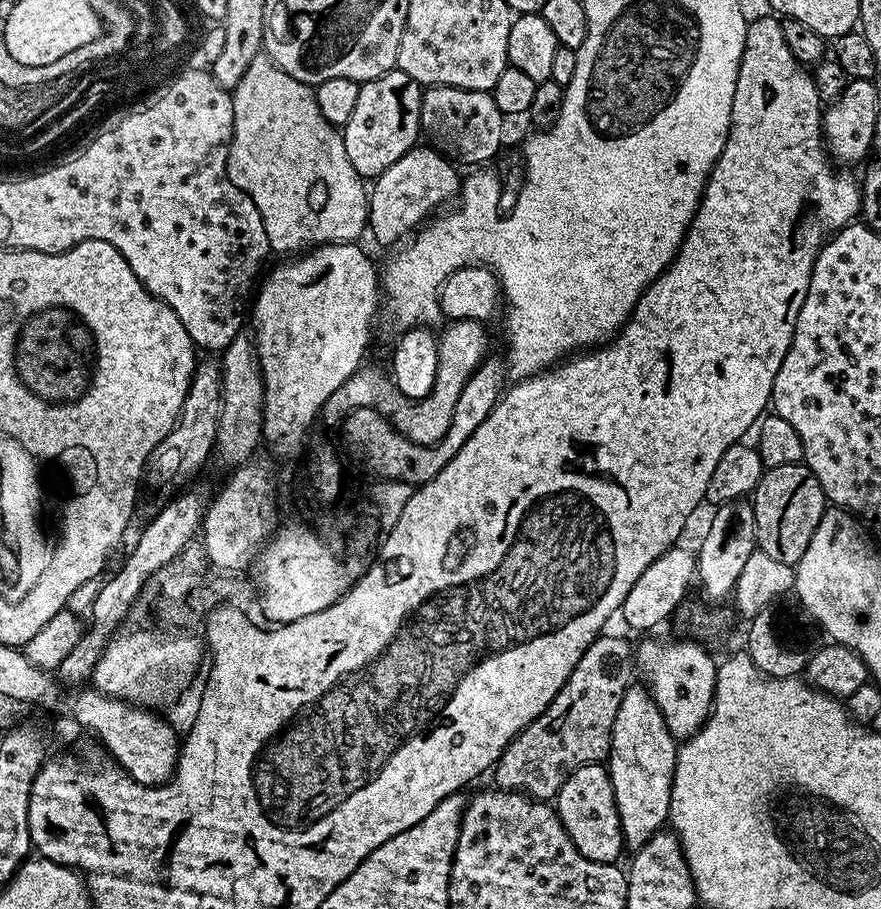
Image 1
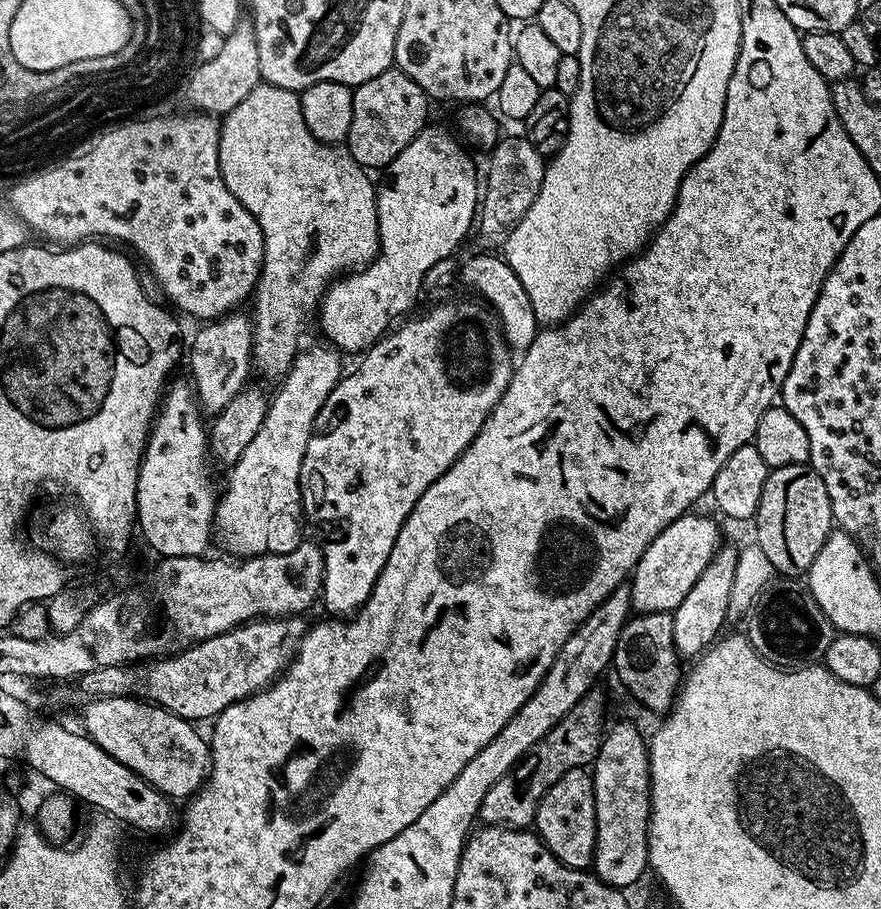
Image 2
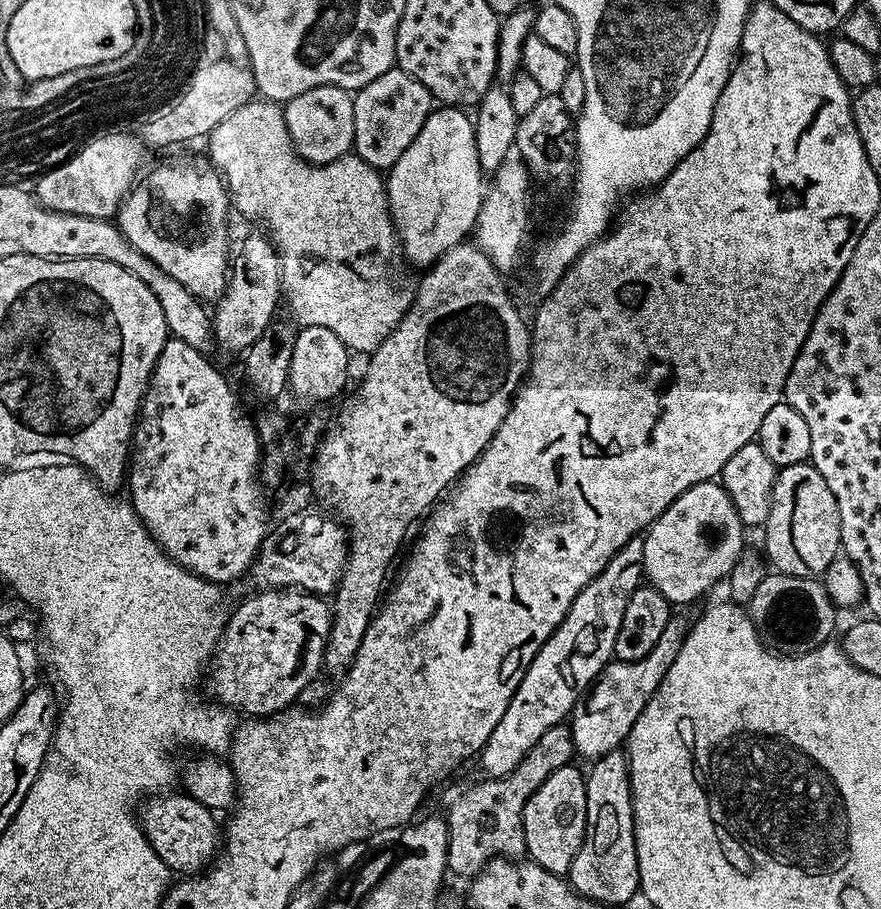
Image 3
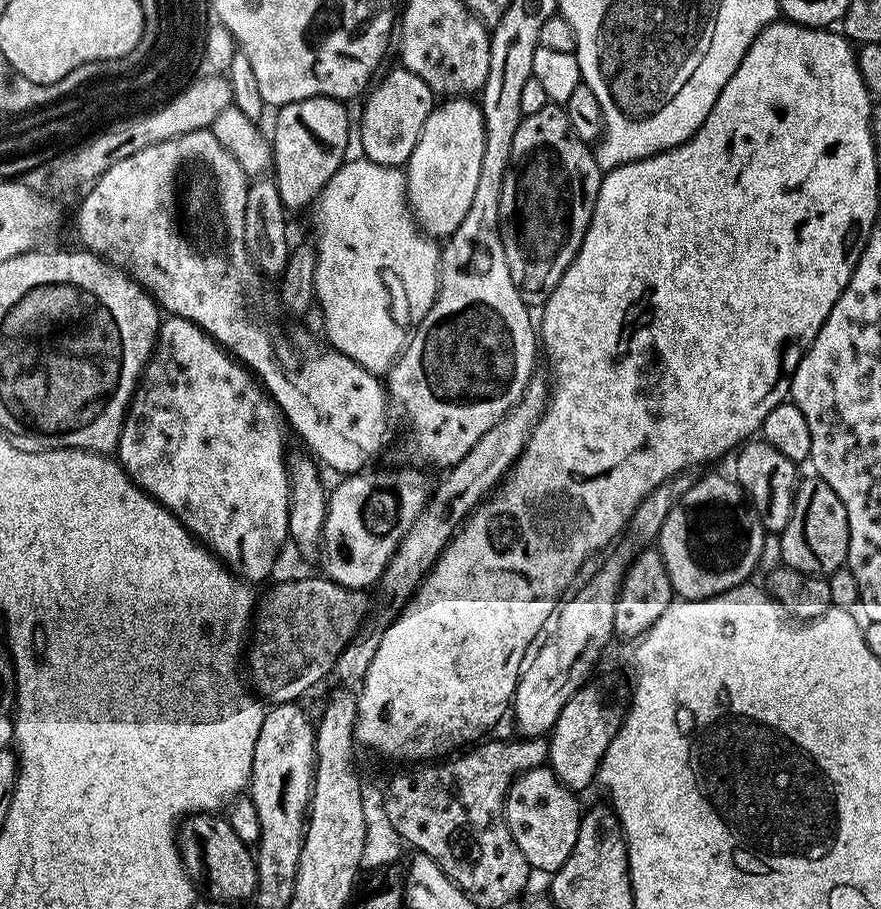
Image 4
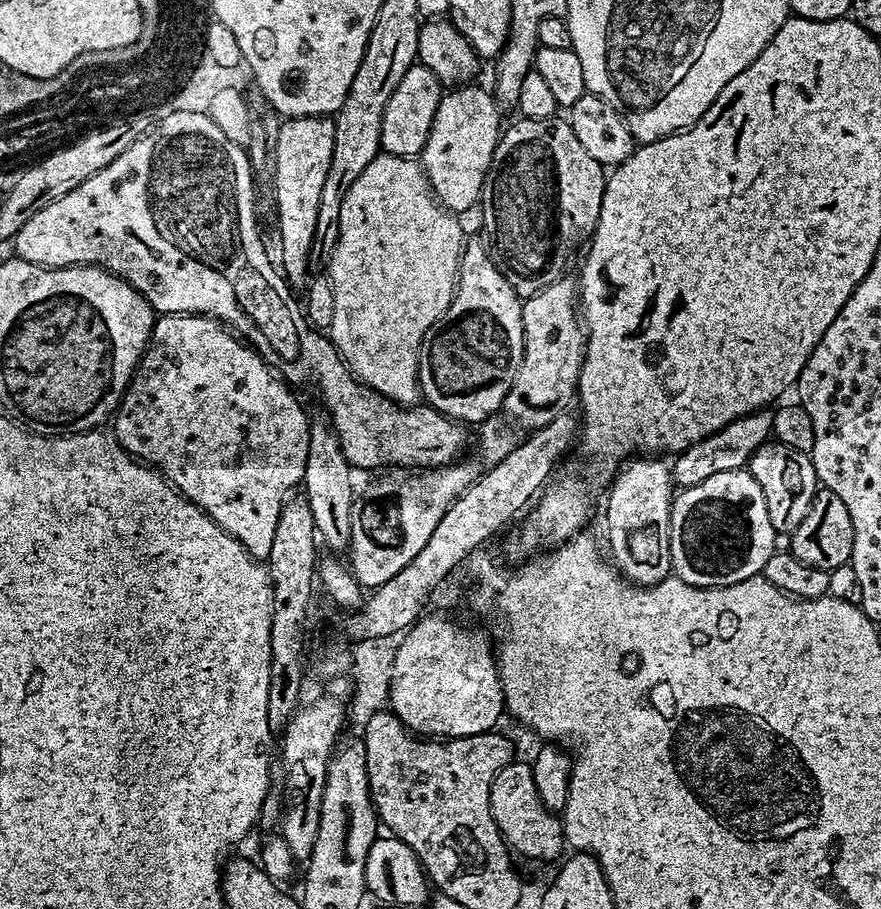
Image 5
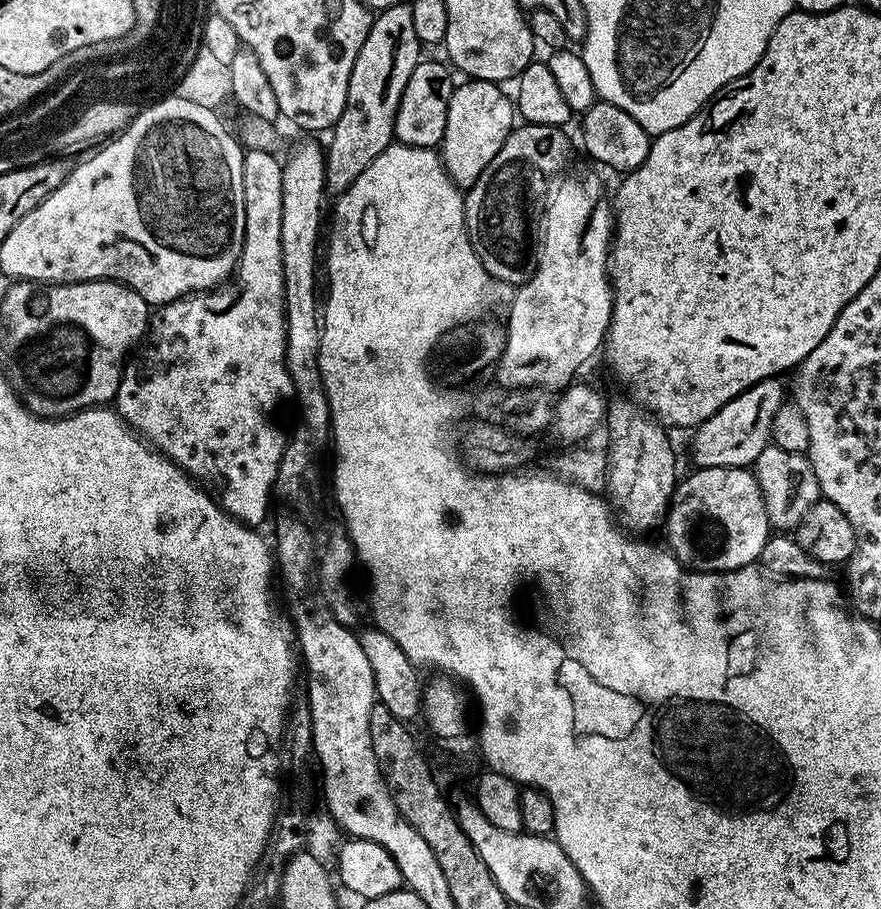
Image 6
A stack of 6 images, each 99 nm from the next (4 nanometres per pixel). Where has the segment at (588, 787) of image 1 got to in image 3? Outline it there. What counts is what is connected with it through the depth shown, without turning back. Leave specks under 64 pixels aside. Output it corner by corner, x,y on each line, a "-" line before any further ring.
571,763
554,770
554,774
550,774
550,778
546,778
546,782
542,782
534,794
530,794
524,807
524,847
527,859
544,870
550,870
555,876
567,877
586,834
586,776
576,767
575,763

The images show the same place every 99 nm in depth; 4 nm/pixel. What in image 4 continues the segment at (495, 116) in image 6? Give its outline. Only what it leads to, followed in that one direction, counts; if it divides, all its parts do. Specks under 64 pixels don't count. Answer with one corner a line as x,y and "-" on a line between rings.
448,98
437,103
406,165
408,205
421,232
432,238
447,238
462,226
462,218
474,202
483,153
484,119
479,103
472,98

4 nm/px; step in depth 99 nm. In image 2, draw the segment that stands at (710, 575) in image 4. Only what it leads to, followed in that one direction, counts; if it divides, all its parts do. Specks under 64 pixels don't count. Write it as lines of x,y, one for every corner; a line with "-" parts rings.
685,514
679,516
642,554
630,577
632,589
632,607
637,613
645,612
670,612
676,608
690,594
694,582
702,575
702,570
710,566
710,560
714,558
717,548
722,543
720,532
716,524
708,516
692,516

